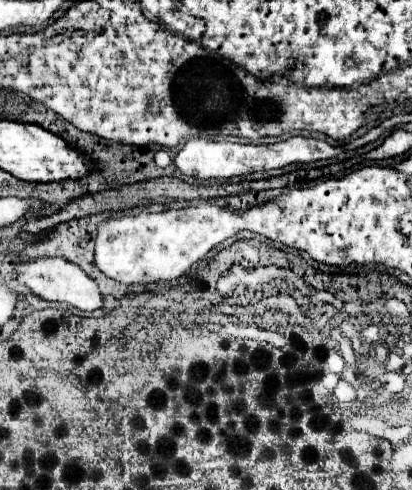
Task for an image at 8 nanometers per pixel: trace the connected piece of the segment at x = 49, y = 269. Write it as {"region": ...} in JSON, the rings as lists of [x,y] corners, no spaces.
{"region":[[[36,259],[28,263],[18,263],[18,281],[30,287],[30,291],[46,301],[66,303],[80,311],[96,311],[104,305],[104,295],[100,293],[96,281],[92,275],[88,275],[78,265],[66,261],[66,259]]]}

